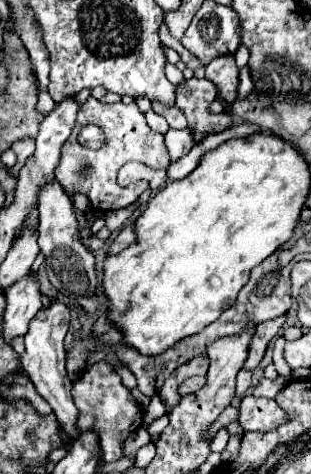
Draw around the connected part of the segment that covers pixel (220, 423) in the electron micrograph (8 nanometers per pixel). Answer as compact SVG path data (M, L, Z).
M229 405L223 413L215 419L215 423L211 423L209 431L205 431L205 439L213 439L221 427L227 426L229 423L237 420L239 417L239 408Z

